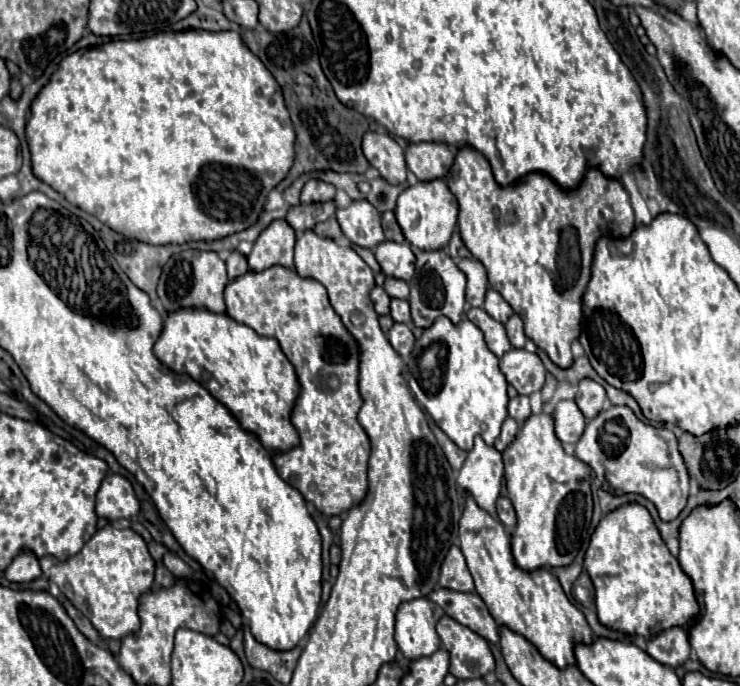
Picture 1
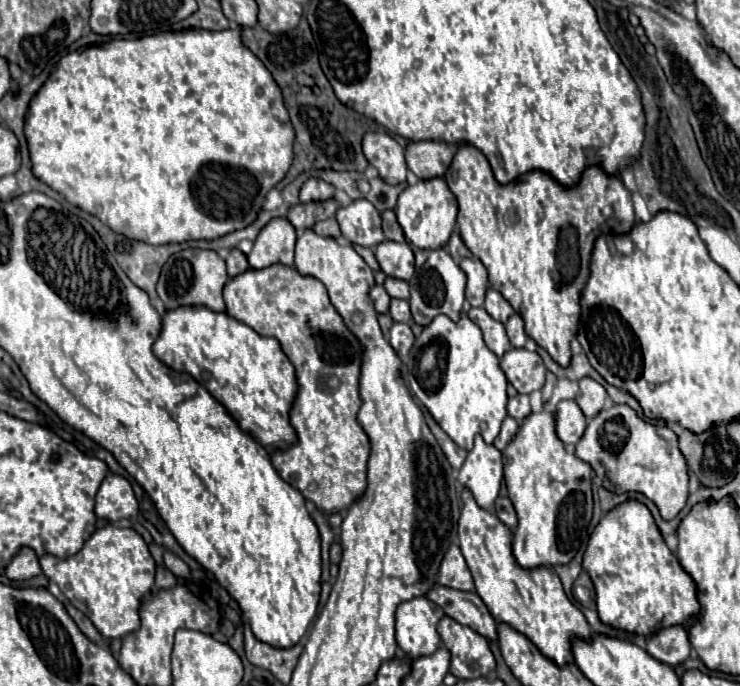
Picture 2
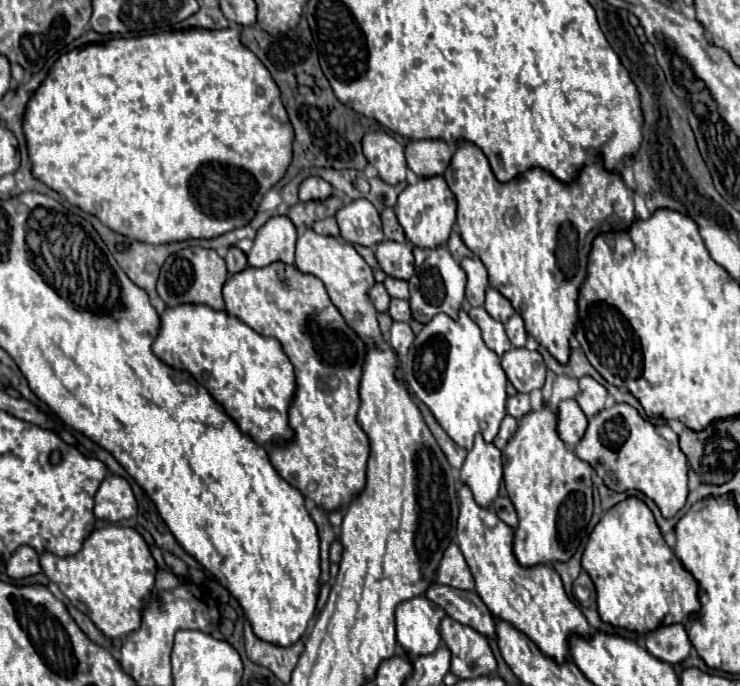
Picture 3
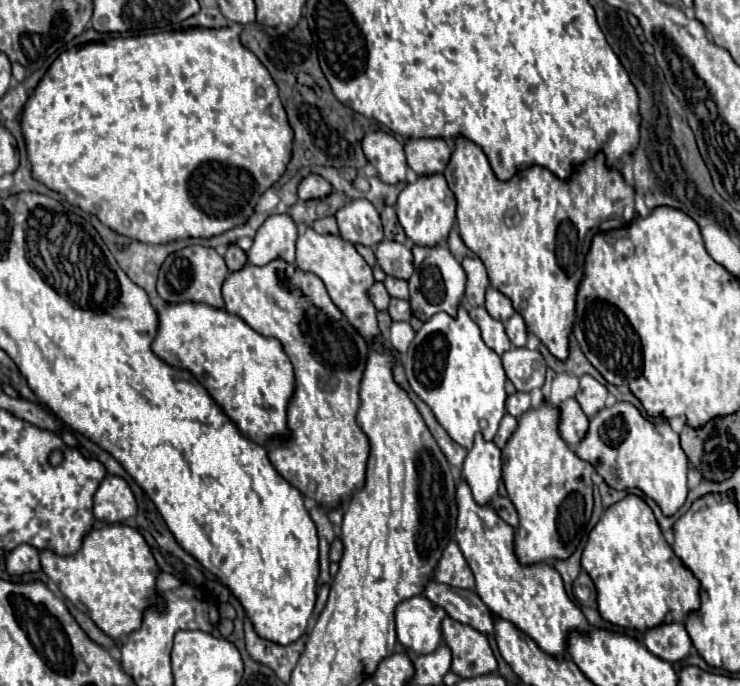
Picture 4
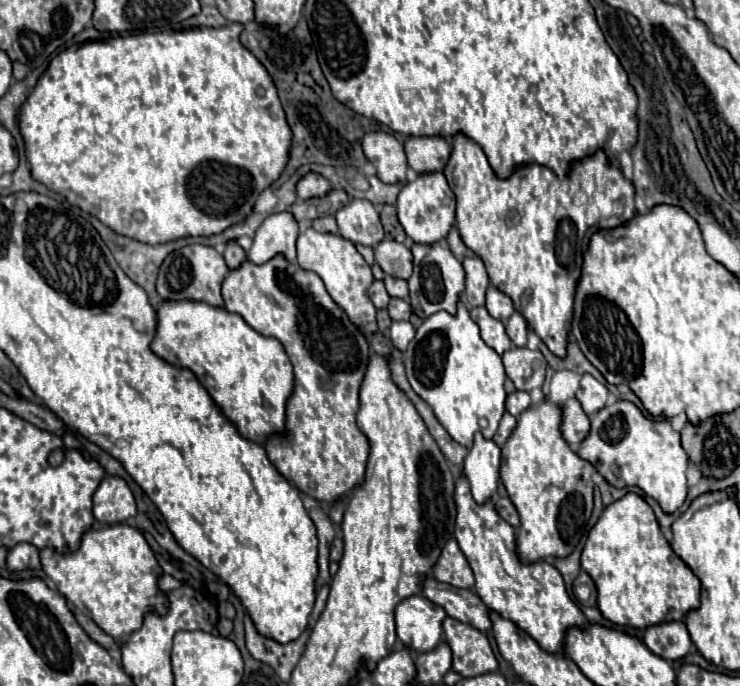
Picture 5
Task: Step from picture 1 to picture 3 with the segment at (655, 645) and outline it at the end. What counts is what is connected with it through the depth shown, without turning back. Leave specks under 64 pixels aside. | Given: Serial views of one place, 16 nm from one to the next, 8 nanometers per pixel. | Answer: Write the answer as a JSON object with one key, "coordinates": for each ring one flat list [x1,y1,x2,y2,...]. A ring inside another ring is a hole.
{"coordinates":[[670,624,664,628,656,628,656,632,648,632,648,636,644,636,644,642,650,654,668,664,682,662,692,648,684,624]]}

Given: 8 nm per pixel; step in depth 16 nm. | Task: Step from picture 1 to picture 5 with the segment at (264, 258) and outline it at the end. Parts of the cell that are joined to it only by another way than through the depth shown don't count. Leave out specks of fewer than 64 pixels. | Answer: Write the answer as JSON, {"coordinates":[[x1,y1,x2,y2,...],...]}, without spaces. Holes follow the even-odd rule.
{"coordinates":[[292,212,270,214,256,230,254,244,248,252,248,260,252,260,254,264,264,264,278,252,284,254,288,260,294,260,296,238,298,238,298,222,294,220]]}

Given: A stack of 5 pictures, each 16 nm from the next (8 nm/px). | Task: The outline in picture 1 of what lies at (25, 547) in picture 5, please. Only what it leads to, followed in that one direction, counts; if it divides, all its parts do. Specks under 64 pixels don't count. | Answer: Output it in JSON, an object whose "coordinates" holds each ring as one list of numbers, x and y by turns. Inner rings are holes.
{"coordinates":[[22,550,6,568,6,578,10,582,30,582,38,576,42,576,42,570,38,558,30,550]]}

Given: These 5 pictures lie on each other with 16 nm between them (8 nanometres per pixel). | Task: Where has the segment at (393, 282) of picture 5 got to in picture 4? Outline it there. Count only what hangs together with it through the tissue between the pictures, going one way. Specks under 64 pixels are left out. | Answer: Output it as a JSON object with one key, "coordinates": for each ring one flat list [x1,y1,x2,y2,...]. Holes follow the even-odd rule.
{"coordinates":[[386,276,384,278,384,284,386,284,386,290,390,296,394,298,408,298,408,282,406,280,400,280,400,278,392,278,392,276]]}

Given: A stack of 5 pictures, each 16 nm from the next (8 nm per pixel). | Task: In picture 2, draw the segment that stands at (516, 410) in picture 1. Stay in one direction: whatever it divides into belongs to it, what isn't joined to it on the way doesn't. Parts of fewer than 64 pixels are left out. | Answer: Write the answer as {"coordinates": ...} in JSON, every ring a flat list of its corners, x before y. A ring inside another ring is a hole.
{"coordinates":[[516,394,514,398,508,400,506,410,508,410,508,414,510,414,514,420,522,422,524,416,528,416,528,414,532,412,532,410,530,410,530,398,528,398,526,394]]}

